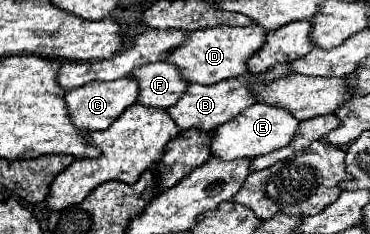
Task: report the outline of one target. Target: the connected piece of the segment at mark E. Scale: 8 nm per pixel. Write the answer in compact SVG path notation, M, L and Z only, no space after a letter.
M256 103L214 131L214 135L210 139L210 155L214 159L234 161L234 159L258 157L258 155L272 153L276 149L286 147L292 141L294 133L298 131L298 125L300 125L300 121L294 119L288 111L284 111L280 107Z

